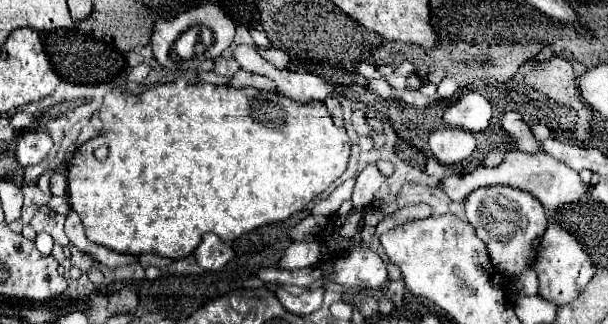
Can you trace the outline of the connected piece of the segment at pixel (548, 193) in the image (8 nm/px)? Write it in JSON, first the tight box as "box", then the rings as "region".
{"box":[440,151,590,209],"region":[[[522,151],[508,153],[498,167],[476,167],[472,173],[450,175],[440,181],[440,189],[452,201],[464,201],[472,191],[482,189],[482,187],[494,187],[494,185],[506,185],[506,187],[526,191],[526,193],[534,195],[544,205],[544,209],[556,209],[556,207],[574,203],[580,197],[584,197],[586,191],[590,189],[590,187],[582,185],[576,171],[562,165],[558,159],[554,159],[546,153],[522,153]]]}

